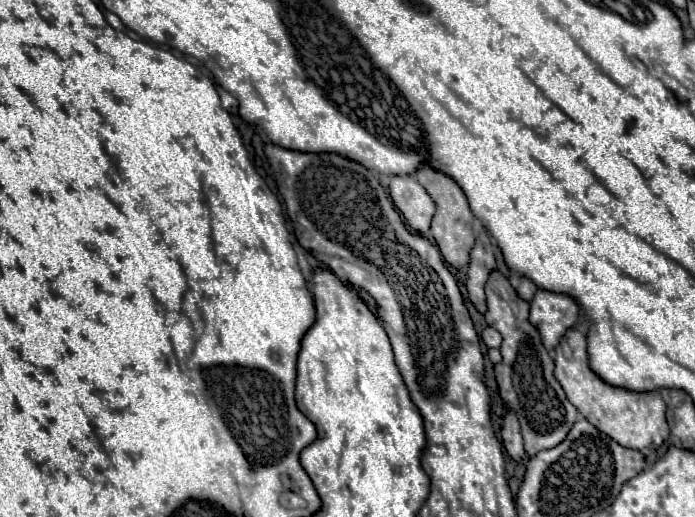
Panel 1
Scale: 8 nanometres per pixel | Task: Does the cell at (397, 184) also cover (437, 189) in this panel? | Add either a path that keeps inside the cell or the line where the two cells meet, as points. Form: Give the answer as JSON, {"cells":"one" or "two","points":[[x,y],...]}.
{"cells":"two","points":[[413,176],[426,189],[426,193],[434,200],[436,206],[429,230],[430,237]]}

